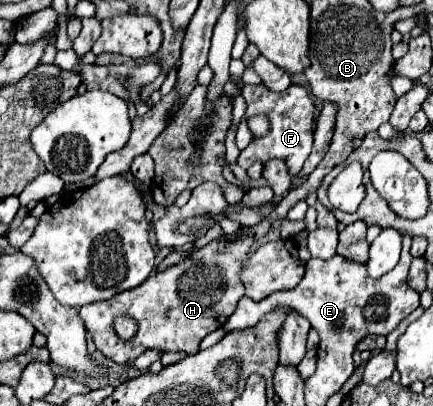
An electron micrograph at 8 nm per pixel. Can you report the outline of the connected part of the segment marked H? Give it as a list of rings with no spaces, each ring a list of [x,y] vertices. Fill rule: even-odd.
[[[223,237],[201,249],[195,249],[191,257],[181,261],[179,265],[173,265],[163,273],[151,273],[151,277],[147,277],[143,285],[131,291],[123,291],[107,301],[83,305],[79,309],[79,317],[85,329],[93,335],[95,347],[115,363],[131,365],[147,349],[155,349],[161,353],[183,351],[187,355],[195,355],[203,337],[225,325],[239,299],[245,295],[241,269],[245,259],[249,257],[249,251],[251,237],[245,237],[243,241],[231,241]],[[121,315],[137,321],[137,333],[129,341],[119,339],[113,327],[113,321]]]

